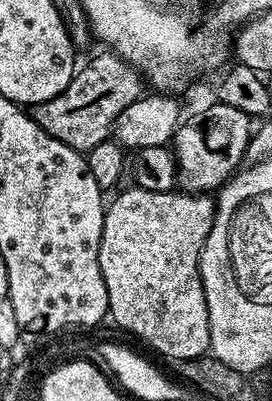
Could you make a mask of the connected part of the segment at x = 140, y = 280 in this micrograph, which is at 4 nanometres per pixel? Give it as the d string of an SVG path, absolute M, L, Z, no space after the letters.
M135 185L129 186L129 191L121 190L116 200L107 204L104 212L104 224L102 225L102 241L100 242L100 268L102 269L102 281L106 281L106 293L108 294L108 315L124 331L137 335L144 343L149 343L160 355L165 355L169 361L177 359L198 359L211 348L210 341L210 317L206 305L206 293L200 276L200 254L206 245L206 237L214 225L216 216L216 199L208 193L189 193L183 189L173 189L154 193L150 189L142 189Z

